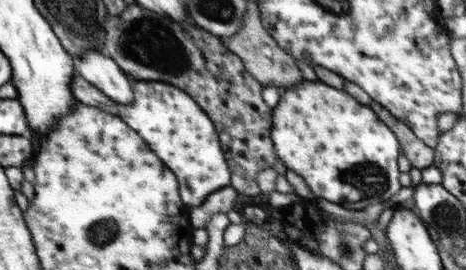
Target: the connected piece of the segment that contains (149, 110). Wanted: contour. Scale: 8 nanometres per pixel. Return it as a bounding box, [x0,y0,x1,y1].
[72,73,230,207]

